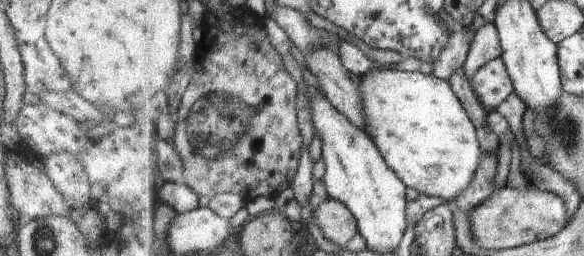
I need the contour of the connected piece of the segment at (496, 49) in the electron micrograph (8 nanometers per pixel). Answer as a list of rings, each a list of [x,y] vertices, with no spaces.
[[[490,22],[477,31],[464,66],[472,79],[484,65],[495,58],[503,57],[504,45],[500,36],[500,29],[495,22]]]

